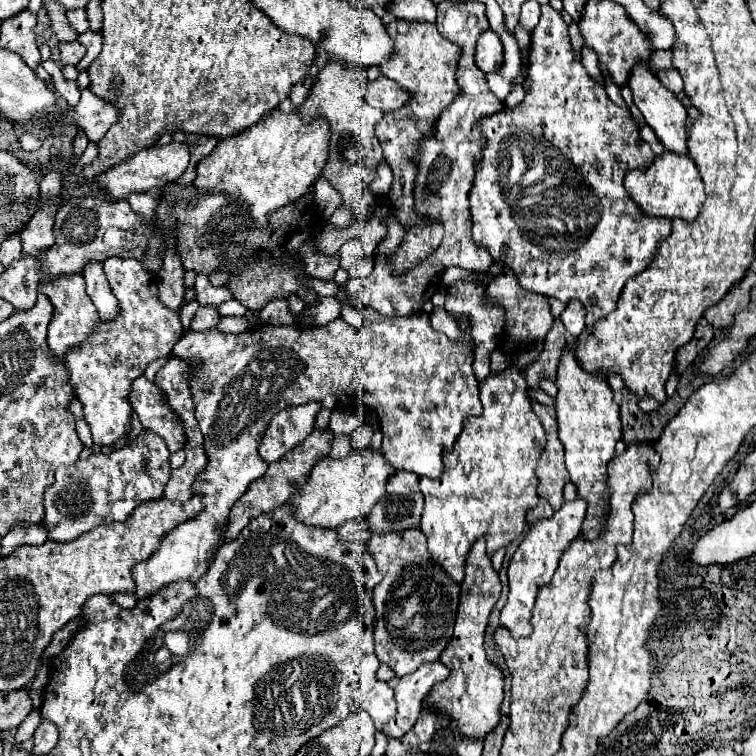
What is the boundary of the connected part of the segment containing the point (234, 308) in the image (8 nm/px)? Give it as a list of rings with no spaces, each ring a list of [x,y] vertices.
[[[227,300],[217,310],[219,310],[219,316],[245,316],[245,312],[247,312],[247,308],[243,304],[239,304],[237,300]]]

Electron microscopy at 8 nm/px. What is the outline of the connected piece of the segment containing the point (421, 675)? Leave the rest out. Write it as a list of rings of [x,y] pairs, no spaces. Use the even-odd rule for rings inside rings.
[[[437,660],[437,662],[421,664],[417,672],[407,674],[403,678],[391,678],[389,688],[393,688],[395,692],[397,714],[395,714],[395,722],[385,724],[383,734],[389,738],[401,738],[403,734],[407,734],[423,710],[421,700],[429,694],[429,690],[437,682],[445,680],[447,676],[449,676],[449,668],[445,668]]]

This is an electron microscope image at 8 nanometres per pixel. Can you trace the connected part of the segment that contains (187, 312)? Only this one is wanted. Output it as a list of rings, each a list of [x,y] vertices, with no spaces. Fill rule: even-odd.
[[[197,300],[189,302],[187,306],[183,306],[183,310],[181,310],[181,314],[179,314],[179,318],[181,318],[181,326],[183,326],[183,334],[185,334],[185,332],[189,332],[189,324],[191,324],[191,318],[195,316],[197,308],[199,308]]]

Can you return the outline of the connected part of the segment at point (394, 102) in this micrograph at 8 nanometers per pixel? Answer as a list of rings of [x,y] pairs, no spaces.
[[[379,76],[375,82],[367,84],[367,104],[381,110],[381,112],[393,112],[397,108],[401,108],[405,104],[405,100],[409,98],[399,86],[397,82]]]

